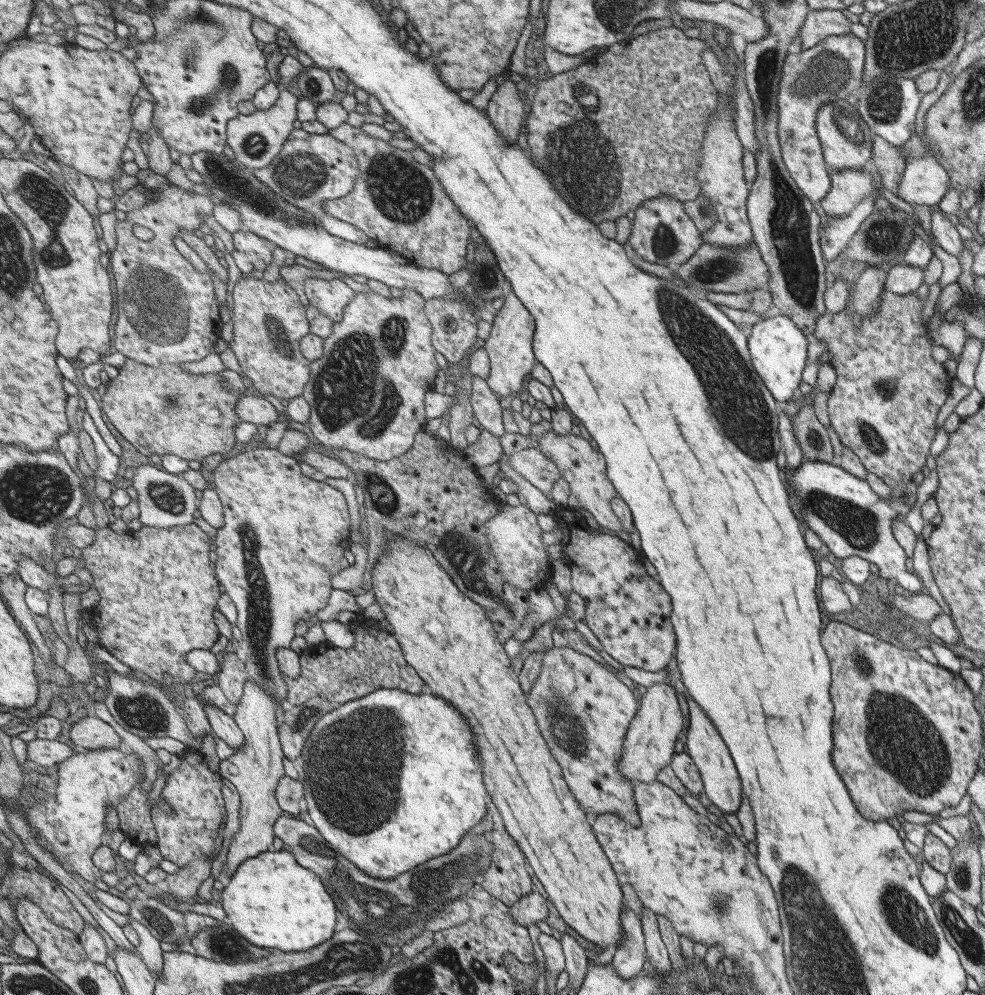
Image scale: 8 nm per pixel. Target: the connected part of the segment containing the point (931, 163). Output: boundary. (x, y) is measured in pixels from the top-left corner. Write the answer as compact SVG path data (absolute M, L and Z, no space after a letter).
M922 154L920 158L912 156L910 160L905 161L905 168L899 178L895 195L911 205L925 204L935 208L947 189L949 189L949 179L941 164L933 158L932 154Z

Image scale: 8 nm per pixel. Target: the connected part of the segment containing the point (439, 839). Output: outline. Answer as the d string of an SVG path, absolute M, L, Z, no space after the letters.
M396 689L375 690L363 698L347 702L327 713L317 724L309 739L303 747L305 782L305 810L310 815L325 841L328 841L333 849L357 864L357 870L364 871L373 878L388 881L401 873L407 873L409 869L417 865L423 865L425 861L433 857L440 857L456 848L467 835L473 825L479 823L485 815L485 805L490 796L484 782L484 763L481 762L480 752L477 751L476 740L469 726L468 720L461 712L453 708L444 699L429 694L410 694L407 691Z

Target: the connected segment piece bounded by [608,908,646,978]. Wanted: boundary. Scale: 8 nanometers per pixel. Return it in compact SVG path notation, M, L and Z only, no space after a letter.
M629 908L623 912L624 941L616 948L609 966L621 976L631 978L639 974L645 964L645 942L641 932L641 920L639 915L633 914Z

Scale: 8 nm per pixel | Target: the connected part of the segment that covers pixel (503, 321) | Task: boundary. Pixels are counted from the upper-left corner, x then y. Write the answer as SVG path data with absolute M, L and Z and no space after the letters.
M511 291L507 292L501 308L495 310L489 337L483 342L489 360L486 383L497 397L507 396L521 388L523 376L535 363L535 354L532 350L533 336L535 336L535 319L516 295Z

